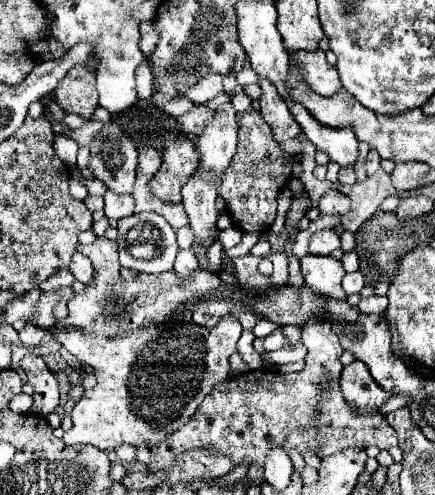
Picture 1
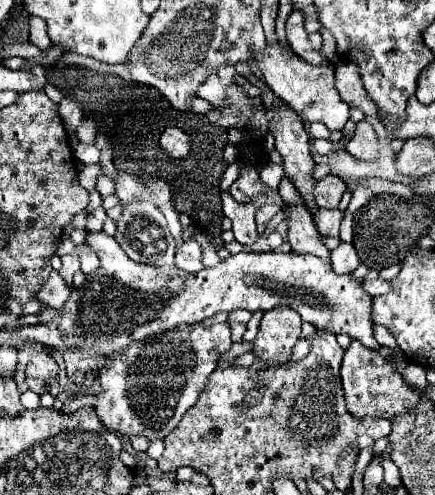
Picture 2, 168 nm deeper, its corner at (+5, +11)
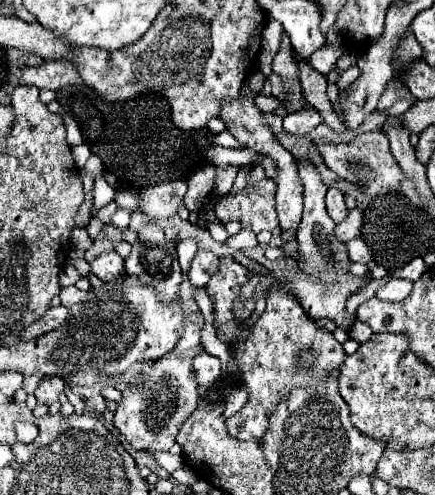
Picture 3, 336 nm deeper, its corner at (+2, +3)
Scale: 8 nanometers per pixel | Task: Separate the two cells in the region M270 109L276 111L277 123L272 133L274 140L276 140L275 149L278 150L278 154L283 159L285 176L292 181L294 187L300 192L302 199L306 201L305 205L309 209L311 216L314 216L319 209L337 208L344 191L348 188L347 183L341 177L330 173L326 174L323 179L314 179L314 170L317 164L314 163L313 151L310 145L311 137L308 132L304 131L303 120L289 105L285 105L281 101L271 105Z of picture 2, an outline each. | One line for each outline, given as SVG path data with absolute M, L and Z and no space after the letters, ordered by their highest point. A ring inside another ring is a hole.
M281 101L276 102L271 105L270 109L276 111L277 123L275 130L272 132L275 141L275 149L278 150L278 154L281 155L283 159L283 168L285 176L292 181L294 187L298 189L302 199L306 201L306 208L309 209L311 216L314 216L315 213L319 211L317 203L315 201L314 190L317 184L317 179L314 179L314 170L317 166L314 163L313 151L310 145L309 133L304 131L303 120L300 119L299 114L294 112L289 105L281 103Z
M326 174L323 179L317 180L314 190L315 201L319 209L334 209L340 204L347 183L341 177Z

